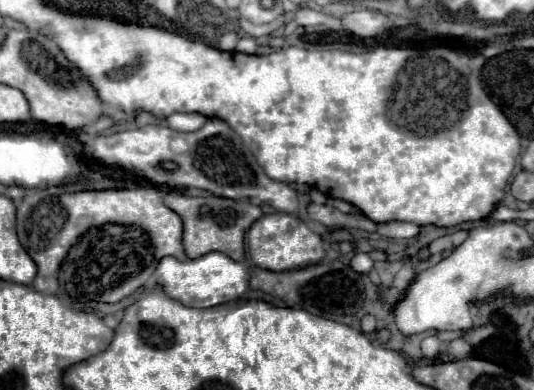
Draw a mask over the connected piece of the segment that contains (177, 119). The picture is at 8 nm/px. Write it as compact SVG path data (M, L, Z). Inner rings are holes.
M173 113L167 117L167 125L177 131L197 131L205 121L207 119L201 113Z

